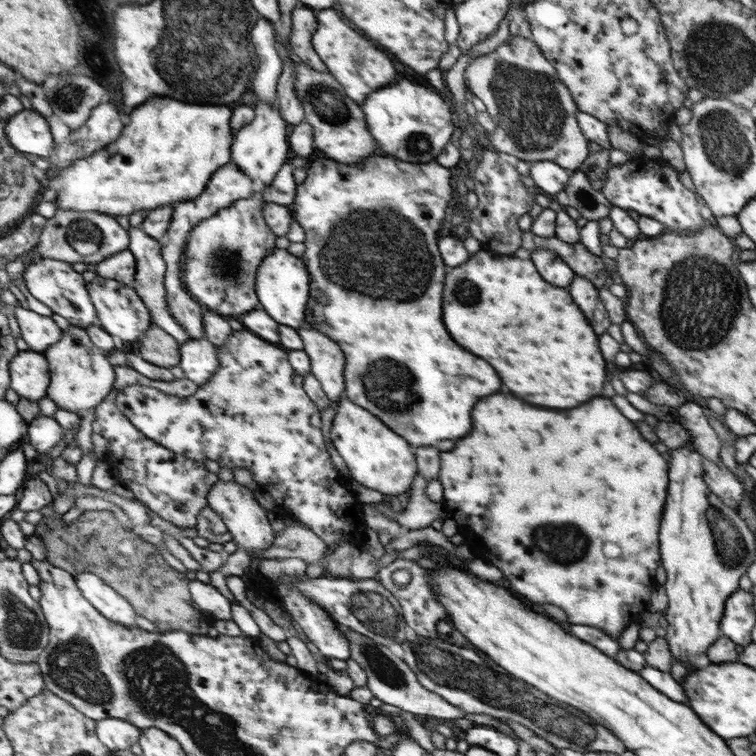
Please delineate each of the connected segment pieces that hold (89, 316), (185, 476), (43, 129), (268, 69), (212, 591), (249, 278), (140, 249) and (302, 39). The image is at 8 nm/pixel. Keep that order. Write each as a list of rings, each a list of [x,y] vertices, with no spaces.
[[[47,258],[38,259],[27,268],[24,280],[34,298],[51,308],[53,313],[63,316],[71,325],[85,330],[89,326],[100,326],[101,319],[93,304],[88,283],[83,273],[76,272],[69,262]]]
[[[117,365],[115,387],[112,394],[95,408],[97,418],[93,423],[94,432],[104,436],[110,444],[110,452],[103,461],[114,469],[119,482],[131,490],[135,498],[147,505],[160,518],[180,529],[196,528],[198,516],[209,504],[209,490],[217,484],[219,476],[207,468],[206,461],[187,458],[183,454],[177,454],[177,452],[157,444],[157,441],[145,436],[129,420],[129,417],[121,412],[116,403],[117,395],[121,389],[133,384],[161,389],[169,395],[181,398],[195,395],[200,386],[187,377],[173,379],[173,381],[153,380],[127,365]]]
[[[22,109],[8,118],[6,129],[11,144],[29,156],[49,158],[53,150],[53,134],[47,118],[34,109]]]
[[[260,18],[252,28],[252,41],[260,65],[251,91],[257,103],[277,104],[279,100],[278,85],[284,72],[285,62],[280,58],[277,48],[276,26],[267,18]]]
[[[195,579],[192,584],[192,592],[199,610],[209,612],[218,620],[233,618],[233,604],[215,586]]]
[[[257,192],[255,197],[239,200],[193,228],[185,255],[185,284],[206,309],[227,314],[227,318],[263,309],[255,292],[257,271],[265,257],[277,249],[277,234],[265,220],[265,205],[267,200]]]
[[[138,227],[129,229],[130,231],[130,248],[131,252],[136,256],[137,260],[137,276],[133,288],[140,294],[144,303],[148,305],[151,312],[153,323],[164,329],[168,334],[177,338],[181,345],[184,345],[192,338],[187,330],[179,323],[179,319],[169,311],[169,303],[167,303],[167,287],[165,287],[166,278],[166,260],[163,258],[163,246],[151,238],[145,230]]]
[[[295,8],[292,21],[293,32],[290,40],[292,52],[309,69],[315,69],[317,72],[327,72],[323,62],[312,48],[312,36],[317,26],[315,24],[317,20],[315,20],[313,12],[305,10],[305,8]]]

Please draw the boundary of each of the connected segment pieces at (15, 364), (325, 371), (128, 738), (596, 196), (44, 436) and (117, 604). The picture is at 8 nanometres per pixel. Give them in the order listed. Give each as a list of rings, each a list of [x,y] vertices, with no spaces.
[[[23,350],[10,362],[12,389],[27,400],[43,400],[48,396],[52,373],[44,353]]]
[[[305,325],[296,332],[302,340],[302,351],[310,360],[310,373],[319,381],[323,394],[334,404],[344,391],[344,353],[323,333]]]
[[[103,719],[97,721],[97,736],[109,750],[129,750],[133,744],[139,743],[142,730],[125,720]]]
[[[577,170],[570,172],[561,192],[553,197],[563,207],[571,206],[587,221],[598,221],[606,217],[611,204],[597,189],[593,189],[587,174]]]
[[[39,414],[29,423],[28,438],[37,452],[45,454],[63,440],[65,431],[55,416]]]
[[[83,572],[74,576],[85,599],[95,606],[109,620],[128,627],[135,627],[135,618],[139,615],[135,608],[121,593],[109,586],[99,576]]]

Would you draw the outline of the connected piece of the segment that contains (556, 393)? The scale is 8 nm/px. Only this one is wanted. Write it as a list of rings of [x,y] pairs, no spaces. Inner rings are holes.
[[[475,252],[457,268],[450,268],[445,274],[445,328],[449,328],[449,336],[453,336],[461,348],[489,360],[513,396],[525,402],[551,402],[535,406],[573,408],[601,394],[605,360],[599,354],[597,336],[563,288],[543,282],[529,260],[499,254]]]

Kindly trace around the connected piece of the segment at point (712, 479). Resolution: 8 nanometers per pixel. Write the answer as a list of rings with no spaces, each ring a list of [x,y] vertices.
[[[701,456],[701,463],[704,464],[704,480],[708,484],[709,490],[715,493],[723,504],[735,508],[743,494],[739,482],[735,480],[736,475],[732,474],[722,462],[715,464]]]

